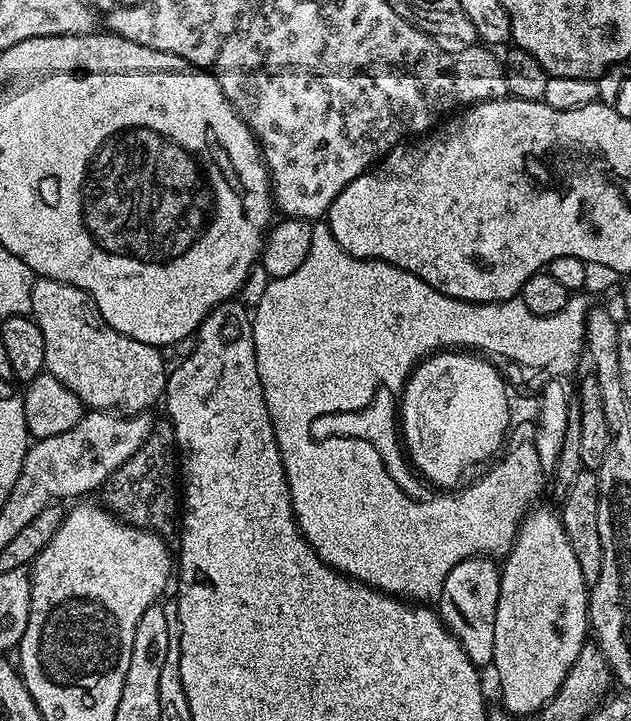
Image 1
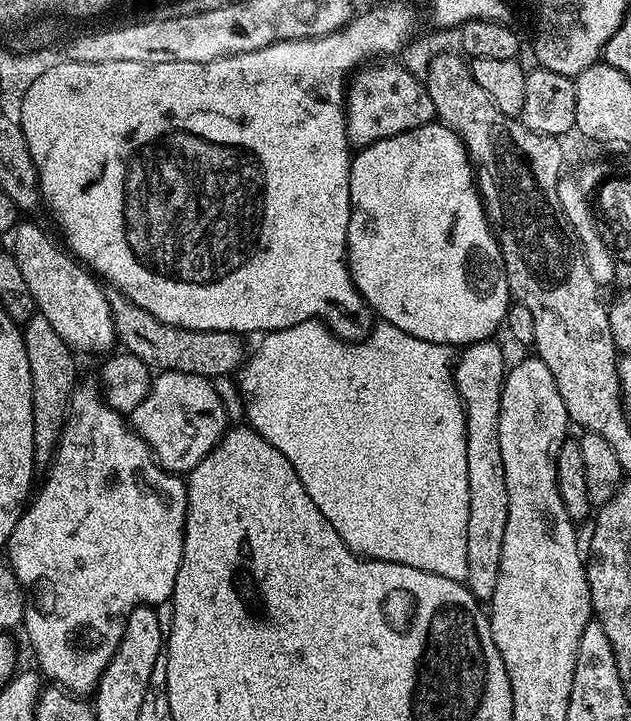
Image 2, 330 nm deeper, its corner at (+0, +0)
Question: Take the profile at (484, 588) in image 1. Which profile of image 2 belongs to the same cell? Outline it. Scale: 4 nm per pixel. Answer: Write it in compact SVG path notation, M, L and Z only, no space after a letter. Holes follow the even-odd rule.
M495 339L480 340L469 344L464 352L455 357L454 379L464 407L466 426L466 478L470 482L470 522L466 522L466 586L481 602L491 601L498 586L498 570L502 562L502 538L506 538L506 518L508 517L508 495L506 494L506 470L502 466L502 442L498 442L498 418L500 417L500 395L504 389L506 363L504 352L496 345Z

